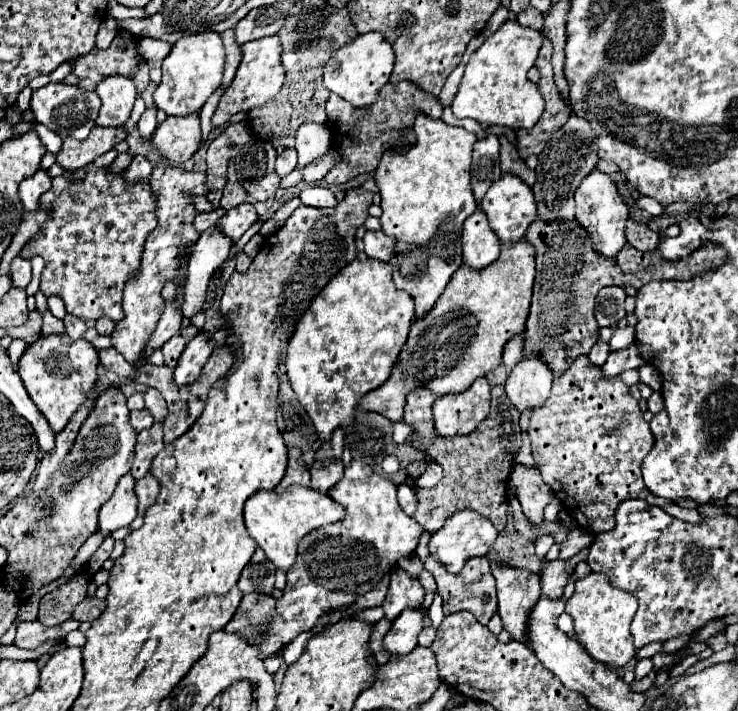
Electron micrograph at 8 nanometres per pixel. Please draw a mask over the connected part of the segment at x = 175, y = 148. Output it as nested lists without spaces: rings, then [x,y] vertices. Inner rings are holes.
[[[200,115],[168,117],[152,135],[152,145],[172,165],[182,165],[202,147]]]

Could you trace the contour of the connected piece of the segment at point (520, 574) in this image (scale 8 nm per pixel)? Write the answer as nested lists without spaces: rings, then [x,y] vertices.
[[[492,561],[490,569],[496,579],[496,587],[498,587],[498,615],[502,617],[504,629],[510,631],[516,641],[526,643],[526,623],[528,623],[528,615],[532,607],[536,605],[540,597],[540,577],[534,571],[512,569],[510,565],[500,563],[500,561]]]

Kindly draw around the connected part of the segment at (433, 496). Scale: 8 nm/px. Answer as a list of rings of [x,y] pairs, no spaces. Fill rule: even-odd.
[[[502,385],[492,387],[490,393],[490,415],[468,437],[436,437],[428,445],[418,447],[418,451],[440,463],[444,469],[444,477],[436,487],[418,491],[418,509],[414,517],[430,533],[436,533],[446,517],[460,509],[480,511],[494,523],[498,531],[504,531],[506,527],[508,477],[514,467],[514,457],[522,447],[522,435],[518,425],[520,413],[516,413],[516,409],[508,405],[508,397]]]

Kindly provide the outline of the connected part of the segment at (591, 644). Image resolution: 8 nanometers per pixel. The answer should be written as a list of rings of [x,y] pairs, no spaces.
[[[590,573],[588,577],[576,581],[576,591],[566,603],[566,613],[574,619],[576,639],[596,661],[612,667],[622,667],[636,655],[636,647],[632,643],[630,633],[630,621],[636,609],[636,597],[612,587],[604,573]]]

